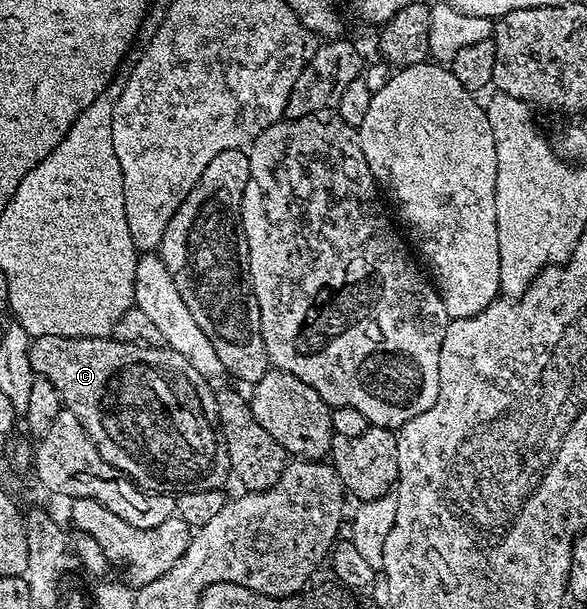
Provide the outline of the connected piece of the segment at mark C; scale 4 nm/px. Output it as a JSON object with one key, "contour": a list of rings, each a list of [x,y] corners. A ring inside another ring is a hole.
{"contour":[[[42,335],[41,337],[31,338],[28,355],[33,374],[45,377],[54,387],[54,391],[58,391],[61,406],[72,412],[77,417],[78,423],[82,423],[82,427],[89,439],[94,443],[98,455],[102,455],[102,459],[106,463],[110,463],[110,467],[122,471],[124,476],[129,477],[135,483],[137,489],[145,493],[167,493],[171,491],[173,494],[177,494],[186,491],[224,489],[227,486],[227,481],[230,481],[230,470],[226,443],[223,442],[219,417],[216,411],[216,394],[213,387],[208,386],[211,384],[205,377],[198,375],[198,371],[194,371],[194,367],[190,367],[190,363],[186,363],[186,359],[182,359],[182,355],[178,355],[178,351],[167,347],[151,349],[150,347],[118,343],[112,340],[111,336],[63,337],[62,335]]]}

